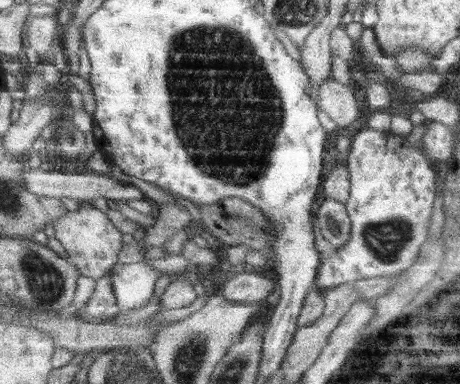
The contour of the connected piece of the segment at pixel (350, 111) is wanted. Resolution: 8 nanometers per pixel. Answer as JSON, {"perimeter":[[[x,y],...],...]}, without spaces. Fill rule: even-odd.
{"perimeter":[[[333,78],[327,79],[319,89],[316,98],[321,110],[333,120],[338,127],[347,128],[355,124],[361,116],[361,102],[357,101],[354,89],[340,84]]]}

